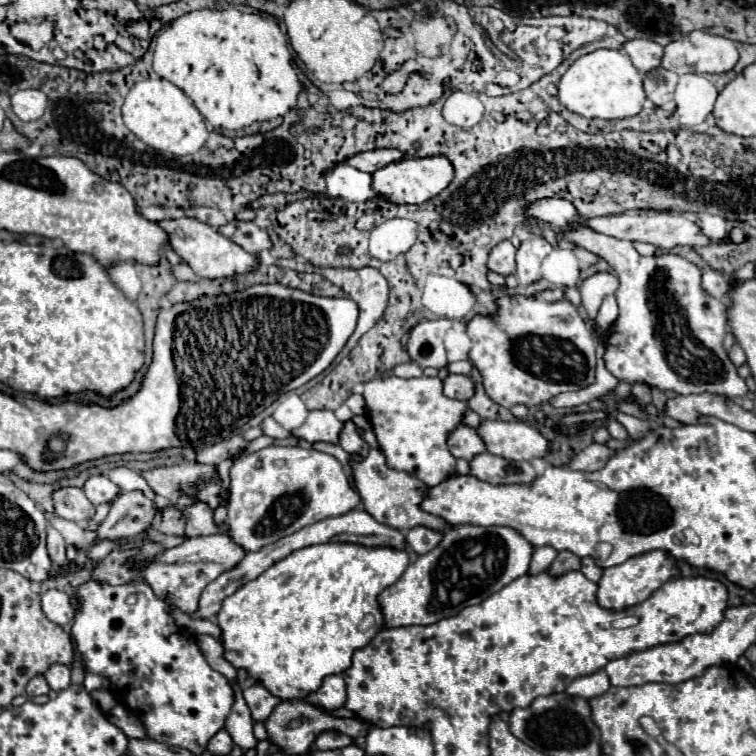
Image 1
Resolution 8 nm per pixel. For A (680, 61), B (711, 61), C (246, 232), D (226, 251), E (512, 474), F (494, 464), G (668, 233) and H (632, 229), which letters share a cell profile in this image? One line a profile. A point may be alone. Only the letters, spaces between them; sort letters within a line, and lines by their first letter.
A B
C
D
E F
G H

